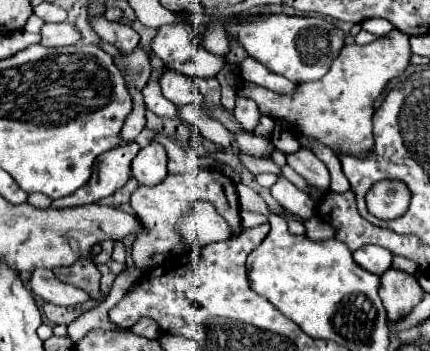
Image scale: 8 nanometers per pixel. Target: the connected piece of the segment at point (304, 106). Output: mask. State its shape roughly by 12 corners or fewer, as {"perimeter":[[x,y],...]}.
{"perimeter":[[394,28],[344,44],[324,78],[276,94],[238,94],[286,120],[298,142],[366,158],[374,102],[408,68]]}

